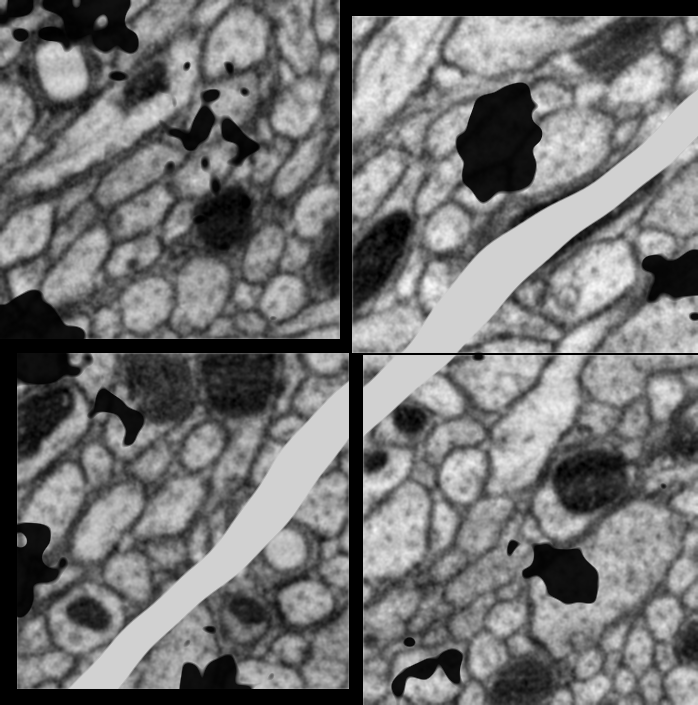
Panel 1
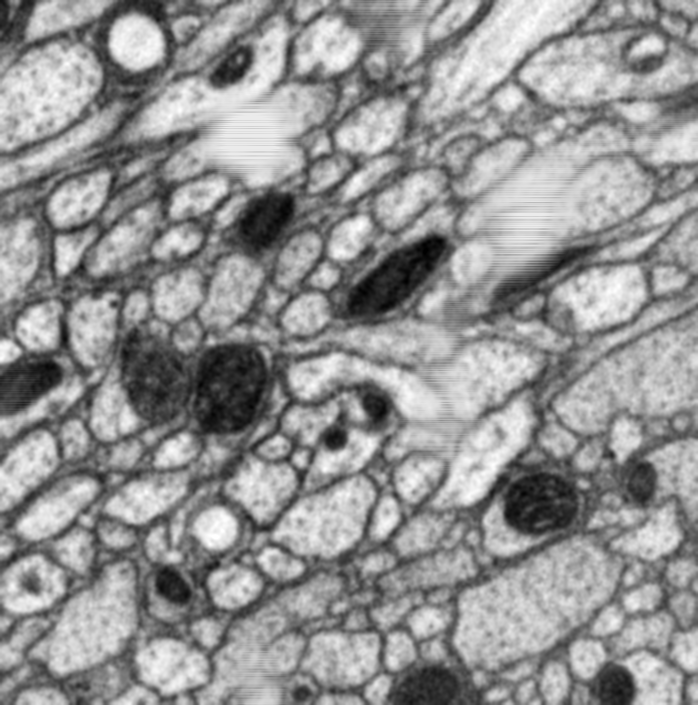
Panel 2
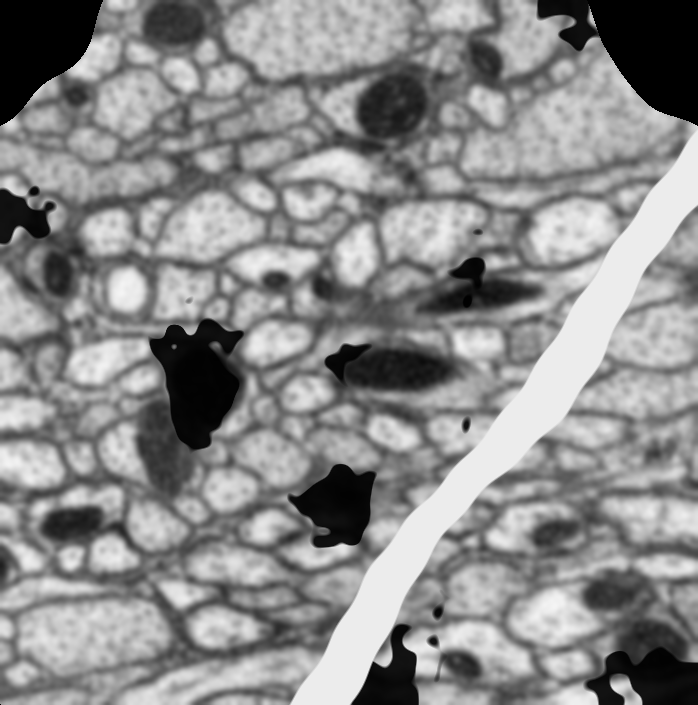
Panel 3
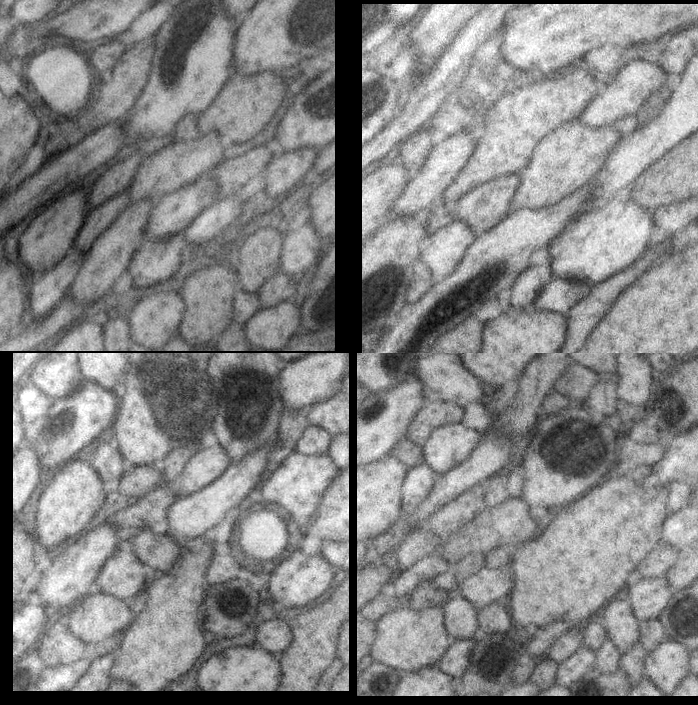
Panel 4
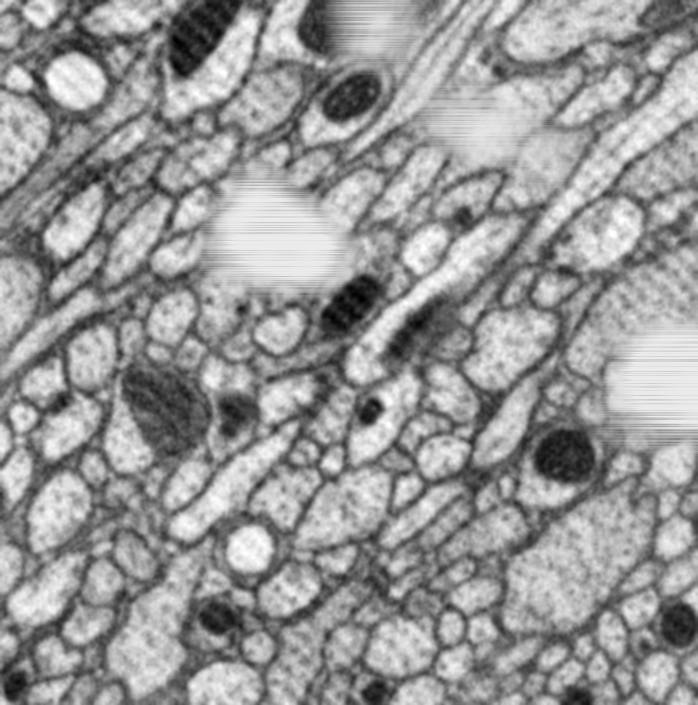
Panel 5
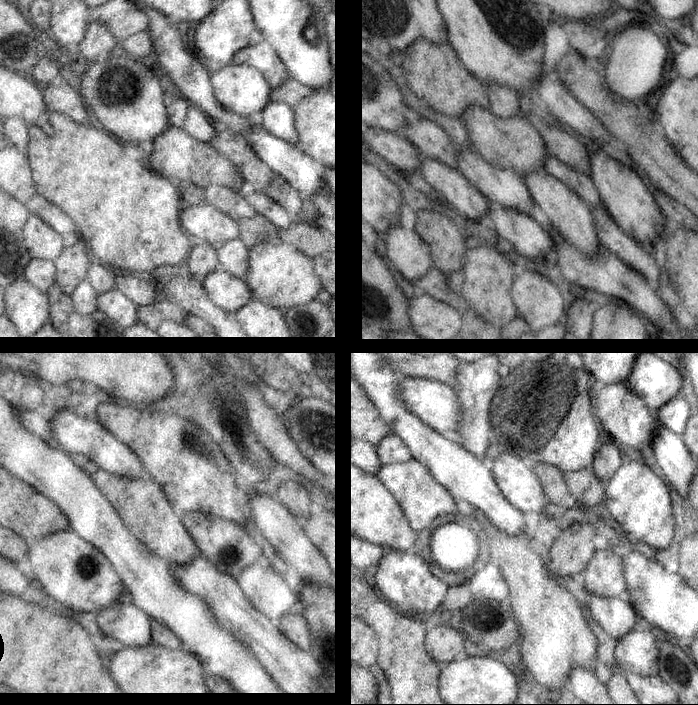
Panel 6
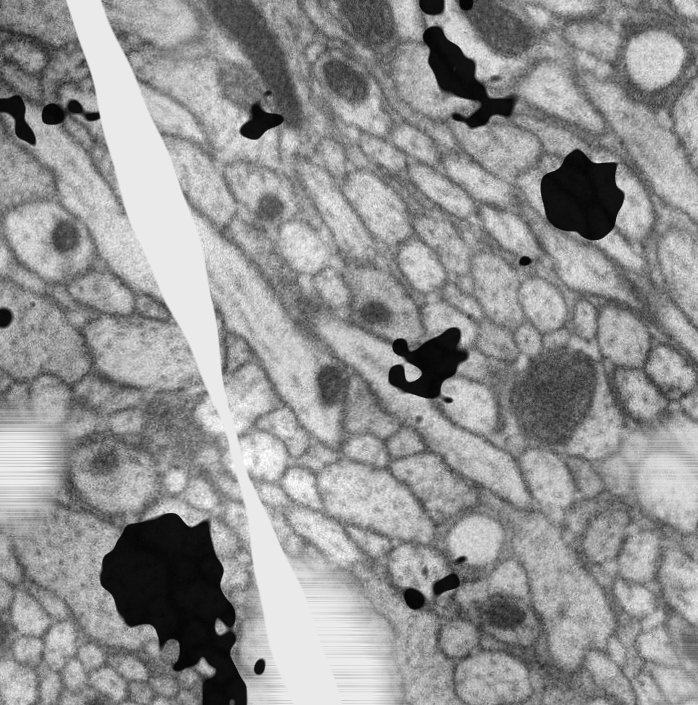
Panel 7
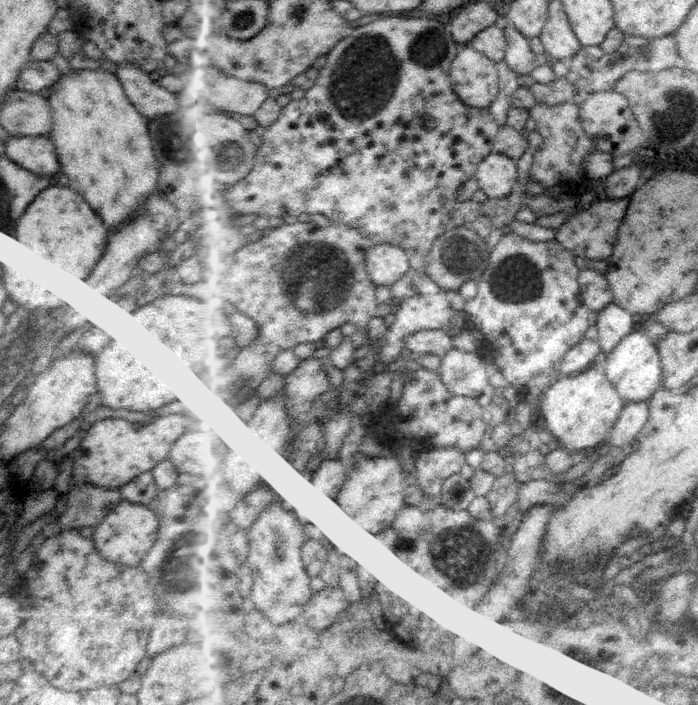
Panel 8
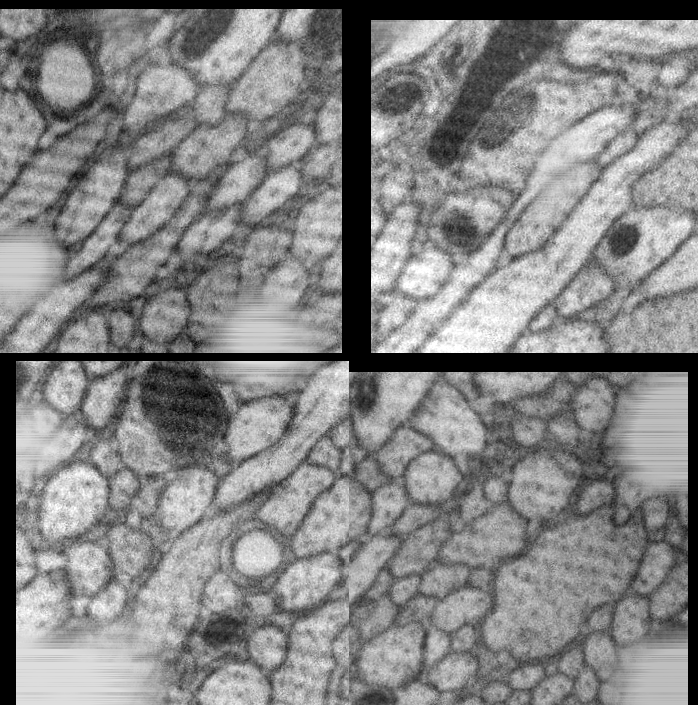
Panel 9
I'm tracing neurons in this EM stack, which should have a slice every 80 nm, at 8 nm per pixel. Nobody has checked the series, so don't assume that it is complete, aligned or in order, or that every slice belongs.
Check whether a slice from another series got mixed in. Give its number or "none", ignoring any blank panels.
8

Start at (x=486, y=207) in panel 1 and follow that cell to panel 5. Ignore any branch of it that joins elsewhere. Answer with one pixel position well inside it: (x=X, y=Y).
(x=460, y=206)

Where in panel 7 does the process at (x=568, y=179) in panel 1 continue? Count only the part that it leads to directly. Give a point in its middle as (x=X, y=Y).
(x=189, y=166)

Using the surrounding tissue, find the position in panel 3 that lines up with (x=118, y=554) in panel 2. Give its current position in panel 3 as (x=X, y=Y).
(x=39, y=335)

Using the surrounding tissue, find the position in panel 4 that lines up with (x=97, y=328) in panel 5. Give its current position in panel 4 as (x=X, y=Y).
(x=82, y=326)

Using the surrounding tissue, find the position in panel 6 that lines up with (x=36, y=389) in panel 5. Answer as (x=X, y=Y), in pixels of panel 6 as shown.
(x=663, y=388)

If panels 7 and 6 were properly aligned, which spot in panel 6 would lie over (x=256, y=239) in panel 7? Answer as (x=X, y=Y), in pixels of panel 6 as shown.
(x=224, y=585)

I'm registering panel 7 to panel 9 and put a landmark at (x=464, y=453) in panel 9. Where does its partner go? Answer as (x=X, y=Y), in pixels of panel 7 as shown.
(x=217, y=436)

